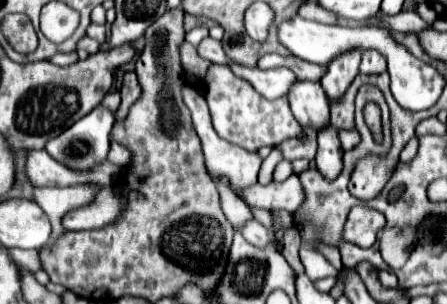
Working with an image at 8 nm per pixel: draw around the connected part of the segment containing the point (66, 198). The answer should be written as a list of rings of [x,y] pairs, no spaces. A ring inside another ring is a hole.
[[[76,184],[76,186],[64,186],[64,188],[34,188],[34,202],[48,214],[52,222],[52,234],[47,246],[52,247],[56,238],[64,234],[60,220],[66,212],[86,206],[91,203],[98,194],[98,188],[92,184]]]

